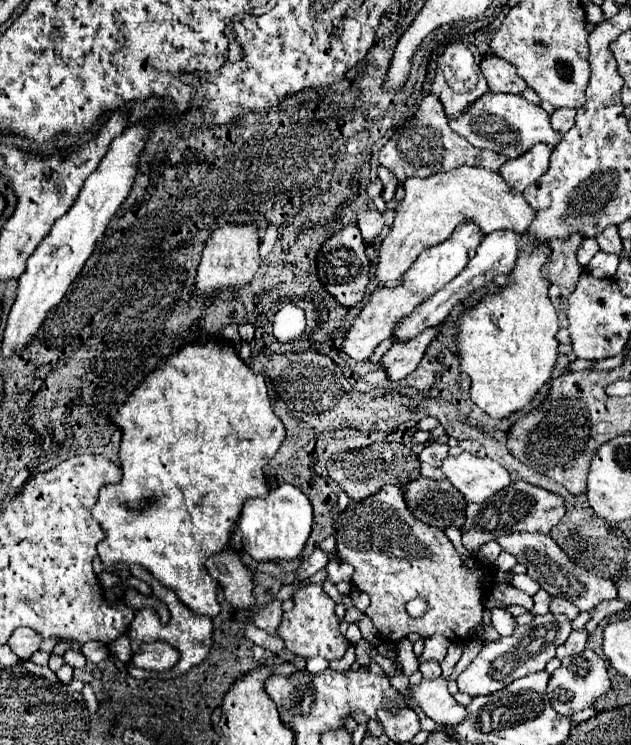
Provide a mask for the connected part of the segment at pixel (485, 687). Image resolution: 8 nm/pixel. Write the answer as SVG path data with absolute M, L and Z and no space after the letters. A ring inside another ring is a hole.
M548 612L544 616L536 616L534 622L526 626L518 626L512 636L498 638L496 642L484 644L482 652L474 658L474 662L458 676L456 682L458 682L460 692L466 692L470 696L492 694L512 684L512 680L544 670L544 666L554 658L556 648L566 642L570 632L572 632L570 620L564 614Z

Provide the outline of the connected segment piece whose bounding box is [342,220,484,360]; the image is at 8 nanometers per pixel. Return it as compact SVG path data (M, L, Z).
M470 220L468 224L460 224L460 228L456 228L452 232L452 236L448 240L444 240L442 244L424 250L416 258L416 262L406 270L406 274L402 276L400 286L396 286L396 288L378 288L370 296L364 310L354 318L352 328L346 332L342 350L354 360L370 358L374 348L382 340L392 336L392 328L396 328L396 324L400 324L400 320L404 320L404 316L408 316L408 312L412 312L412 308L420 306L426 300L426 296L432 296L434 292L438 292L444 284L452 282L464 270L464 266L468 264L468 250L478 248L482 238L484 238L484 232L480 234L476 224L472 224L472 220Z

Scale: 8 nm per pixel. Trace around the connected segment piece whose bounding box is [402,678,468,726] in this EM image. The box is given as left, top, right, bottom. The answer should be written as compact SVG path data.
M422 680L420 686L410 688L410 696L402 694L406 700L406 706L412 708L412 700L418 702L428 718L432 718L438 724L444 726L456 726L464 716L468 716L468 710L460 706L454 696L446 688L446 680Z

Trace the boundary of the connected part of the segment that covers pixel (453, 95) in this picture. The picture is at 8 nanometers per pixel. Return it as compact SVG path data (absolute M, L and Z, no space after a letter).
M438 68L436 72L436 78L432 82L432 94L436 94L440 98L440 102L444 104L444 112L448 114L448 118L452 116L460 116L460 112L464 112L464 108L468 108L468 104L474 104L474 100L478 100L482 94L488 92L488 85L484 76L479 73L478 83L476 88L472 92L466 92L466 94L460 94L460 92L454 92L446 80L444 80L444 74L442 70Z

